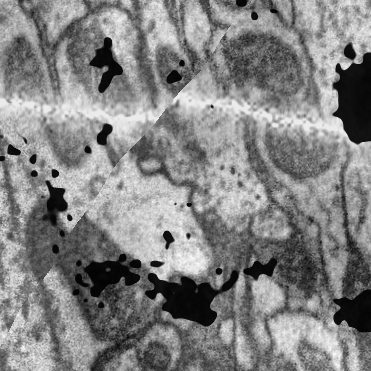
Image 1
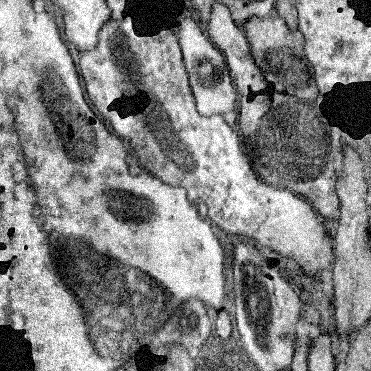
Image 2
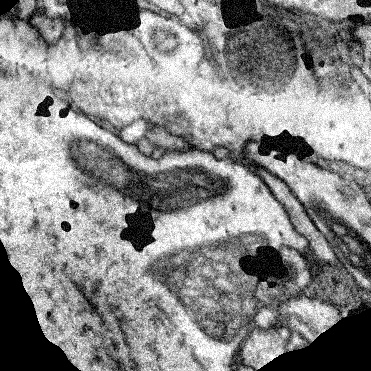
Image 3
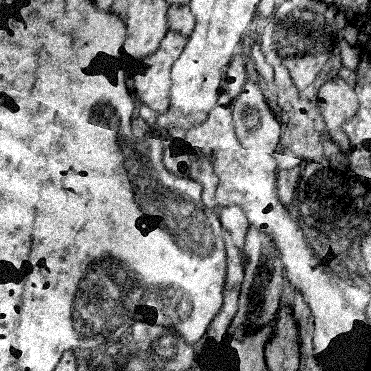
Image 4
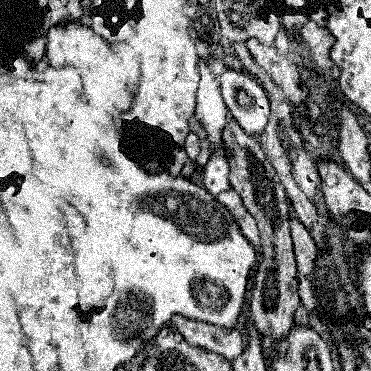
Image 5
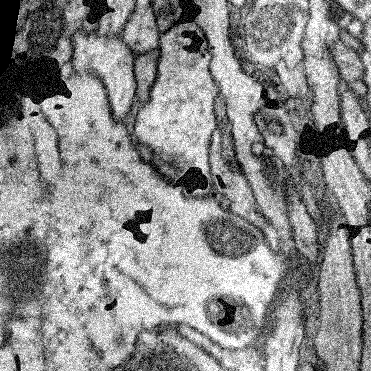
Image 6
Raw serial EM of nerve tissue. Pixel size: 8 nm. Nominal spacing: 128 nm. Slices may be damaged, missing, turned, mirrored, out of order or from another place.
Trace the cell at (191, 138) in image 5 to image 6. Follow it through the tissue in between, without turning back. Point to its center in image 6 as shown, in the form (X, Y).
(231, 184)

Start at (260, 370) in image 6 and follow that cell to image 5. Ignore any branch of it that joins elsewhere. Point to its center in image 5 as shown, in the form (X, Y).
(214, 339)

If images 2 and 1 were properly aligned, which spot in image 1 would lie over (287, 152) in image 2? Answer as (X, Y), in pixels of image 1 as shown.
(299, 146)

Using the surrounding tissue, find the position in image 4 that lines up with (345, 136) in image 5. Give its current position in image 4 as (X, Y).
(369, 212)

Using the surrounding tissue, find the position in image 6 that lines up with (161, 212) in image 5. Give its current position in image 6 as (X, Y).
(173, 223)

